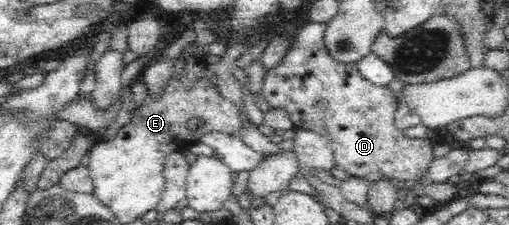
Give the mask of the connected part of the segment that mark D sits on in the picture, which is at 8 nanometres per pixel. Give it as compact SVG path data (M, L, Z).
M305 23L293 43L291 43L281 63L265 73L261 93L270 109L283 107L287 110L294 128L309 129L328 141L332 148L334 167L347 171L351 176L361 176L369 182L379 178L418 180L427 171L433 155L432 141L429 138L409 139L394 124L394 113L399 101L385 86L374 85L359 74L353 63L337 62L325 48L325 23Z

